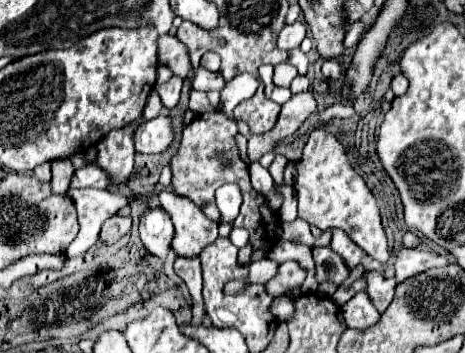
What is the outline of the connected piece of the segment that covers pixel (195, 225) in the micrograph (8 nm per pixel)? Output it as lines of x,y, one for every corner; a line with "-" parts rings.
162,190
158,192
158,200
162,208
170,214
176,236
172,242
172,250
182,258
196,258
200,250
210,246
218,238
218,224
186,196
178,196
174,192

